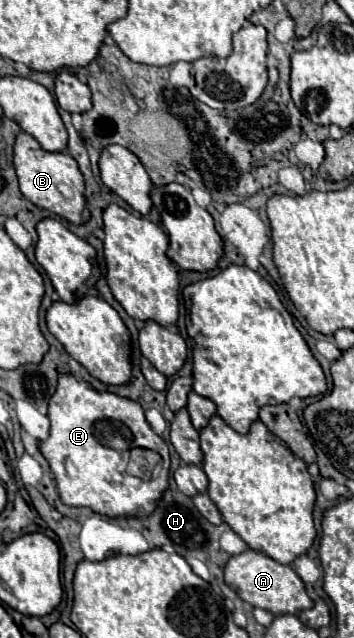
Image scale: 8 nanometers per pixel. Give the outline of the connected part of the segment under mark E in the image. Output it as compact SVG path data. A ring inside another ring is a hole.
M62 373L58 377L58 387L48 401L48 419L50 435L38 443L38 449L54 473L56 487L64 505L90 507L92 511L108 517L144 517L152 513L152 507L156 507L160 495L168 487L170 461L168 445L150 429L140 403L116 393L100 393L86 381L78 381L70 373ZM110 425L122 425L118 433L124 437L110 439L114 437L114 429ZM112 447L146 447L160 453L164 461L160 475L150 481L128 475L128 451L116 451Z

